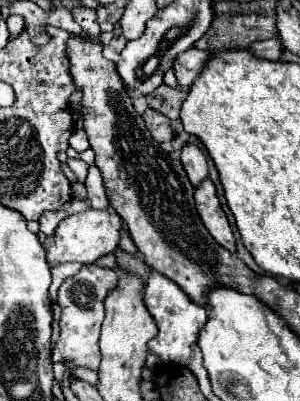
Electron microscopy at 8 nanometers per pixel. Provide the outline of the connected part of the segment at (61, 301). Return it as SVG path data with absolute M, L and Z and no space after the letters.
M84 265L76 275L64 279L58 291L58 305L62 309L62 317L60 317L60 339L52 353L54 363L62 363L64 359L68 359L74 365L98 371L100 365L98 337L100 325L104 321L104 299L116 287L116 283L118 283L116 271L98 265Z

